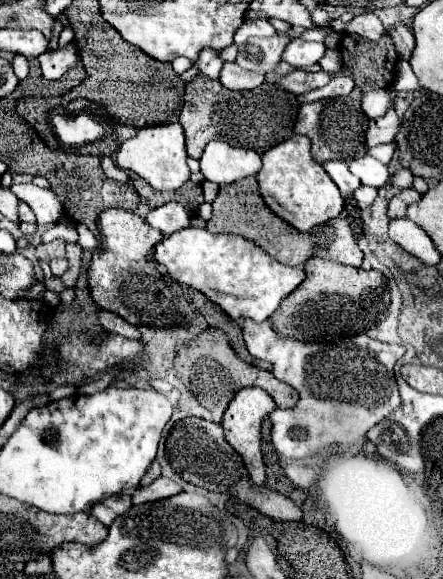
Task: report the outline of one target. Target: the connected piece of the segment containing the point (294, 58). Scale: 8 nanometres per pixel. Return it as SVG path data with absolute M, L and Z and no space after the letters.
M294 38L292 44L288 44L288 48L284 50L282 60L292 64L294 68L306 68L318 64L324 54L326 54L324 42L306 42L302 38Z

